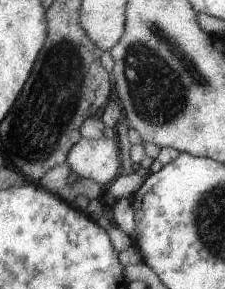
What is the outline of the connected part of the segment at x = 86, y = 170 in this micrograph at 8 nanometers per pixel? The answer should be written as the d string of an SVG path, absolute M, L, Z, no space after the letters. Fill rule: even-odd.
M84 139L70 151L70 169L79 177L107 186L120 171L120 147L117 139Z

